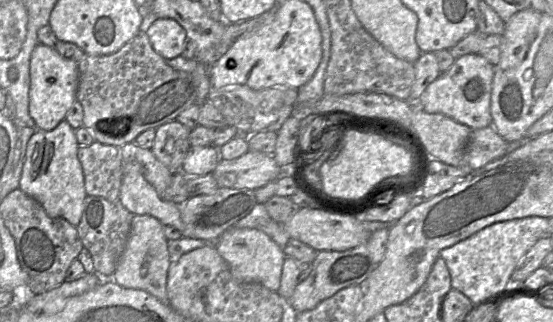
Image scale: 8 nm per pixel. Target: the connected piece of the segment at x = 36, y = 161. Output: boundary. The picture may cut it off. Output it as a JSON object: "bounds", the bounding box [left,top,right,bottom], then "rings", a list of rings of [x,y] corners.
{"bounds":[19,120,87,226],"rings":[[[63,120],[51,131],[36,130],[27,143],[19,189],[37,200],[48,216],[63,218],[77,226],[87,196],[81,164],[77,157],[75,130]]]}

